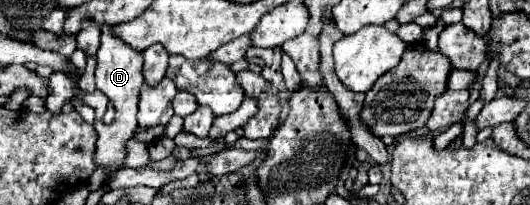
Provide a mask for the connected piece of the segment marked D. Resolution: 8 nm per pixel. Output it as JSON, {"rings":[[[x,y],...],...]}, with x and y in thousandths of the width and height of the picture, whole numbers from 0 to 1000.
{"rings":[[[211,137],[192,146],[192,215],[185,244],[185,322],[181,322],[181,429],[204,468],[211,517],[219,527],[219,566],[208,605],[196,605],[192,585],[177,585],[177,634],[185,644],[185,693],[177,732],[177,800],[185,820],[196,820],[196,878],[192,907],[204,917],[204,888],[211,878],[215,839],[234,820],[238,780],[238,693],[253,673],[260,595],[260,468],[268,420],[268,263],[253,263],[245,224],[234,205],[223,205],[215,166],[208,166]]]}

